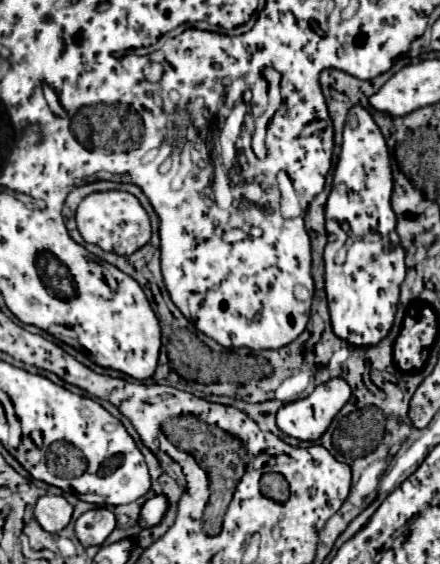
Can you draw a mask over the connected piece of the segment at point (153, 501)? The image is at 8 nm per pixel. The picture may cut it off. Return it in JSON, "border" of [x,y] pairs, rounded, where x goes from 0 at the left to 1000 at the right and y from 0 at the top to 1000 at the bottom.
{"border":[[[373,879],[341,883],[323,897],[323,926],[318,926],[318,933],[345,933],[345,929],[355,929],[368,918],[368,911],[377,908],[377,901],[382,901],[382,894],[377,894]]]}

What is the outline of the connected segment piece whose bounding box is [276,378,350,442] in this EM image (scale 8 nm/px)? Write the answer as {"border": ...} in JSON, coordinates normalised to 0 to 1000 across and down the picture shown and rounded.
{"border":[[[759,670],[759,674],[745,674],[741,681],[727,681],[700,706],[645,716],[627,734],[627,752],[655,773],[668,773],[677,780],[714,784],[741,766],[741,755],[750,755],[755,741],[773,730],[773,723],[791,709],[795,709],[795,684],[777,670]]]}

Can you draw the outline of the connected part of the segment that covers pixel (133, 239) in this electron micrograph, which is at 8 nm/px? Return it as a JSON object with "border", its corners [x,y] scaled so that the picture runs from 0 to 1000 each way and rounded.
{"border":[[[277,337],[200,344],[173,372],[173,401],[195,429],[264,450],[300,450],[341,426],[341,387],[332,372],[309,348]]]}

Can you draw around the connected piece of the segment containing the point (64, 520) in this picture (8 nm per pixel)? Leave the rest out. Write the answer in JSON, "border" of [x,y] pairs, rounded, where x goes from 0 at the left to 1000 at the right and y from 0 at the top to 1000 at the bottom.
{"border":[[[105,876],[82,894],[82,922],[105,943],[132,947],[164,922],[164,897],[141,879]]]}

